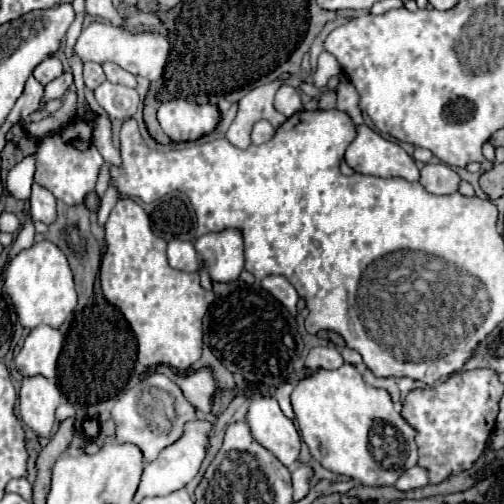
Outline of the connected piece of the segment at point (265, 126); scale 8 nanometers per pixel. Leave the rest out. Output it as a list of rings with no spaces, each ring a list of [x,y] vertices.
[[[257,121],[257,123],[253,125],[253,131],[251,131],[251,143],[253,143],[253,145],[263,145],[263,143],[269,141],[273,135],[275,135],[275,129],[271,127],[269,121]]]

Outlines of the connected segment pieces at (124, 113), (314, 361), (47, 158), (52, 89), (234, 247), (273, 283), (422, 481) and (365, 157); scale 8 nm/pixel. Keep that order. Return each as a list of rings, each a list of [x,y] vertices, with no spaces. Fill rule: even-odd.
[[[109,81],[101,83],[95,89],[95,99],[105,109],[109,119],[121,119],[121,121],[133,117],[141,105],[141,97],[135,89],[125,85],[115,85]]]
[[[313,347],[305,359],[305,367],[315,369],[337,369],[343,365],[343,357],[335,347]]]
[[[75,119],[65,129],[57,131],[55,135],[49,135],[39,141],[39,153],[37,153],[37,171],[35,171],[35,183],[47,187],[57,199],[61,199],[67,205],[83,203],[85,195],[95,189],[99,167],[103,165],[103,157],[99,151],[91,145],[91,123]],[[75,141],[85,143],[85,151],[79,151],[73,147]]]
[[[63,73],[63,75],[61,75],[61,77],[57,77],[55,81],[51,81],[51,83],[45,87],[45,97],[43,97],[43,101],[41,101],[41,109],[43,109],[45,101],[63,97],[71,83],[73,83],[73,75],[71,75],[71,73]]]
[[[239,229],[205,233],[195,239],[197,253],[205,259],[213,281],[235,281],[243,269],[243,247]]]
[[[267,275],[265,279],[261,279],[261,287],[267,289],[277,301],[281,301],[289,311],[295,313],[299,295],[297,295],[295,287],[283,275]]]
[[[415,465],[407,471],[403,471],[403,475],[397,479],[395,487],[401,489],[401,491],[409,491],[409,489],[419,489],[419,487],[425,487],[429,481],[427,481],[427,469]]]
[[[357,125],[357,137],[347,147],[347,165],[361,175],[373,177],[401,177],[407,181],[419,179],[419,169],[415,161],[393,141],[383,139],[379,133],[367,125]]]

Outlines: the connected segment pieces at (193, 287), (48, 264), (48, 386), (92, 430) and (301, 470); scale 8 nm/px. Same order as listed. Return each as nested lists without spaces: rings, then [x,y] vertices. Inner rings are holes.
[[[123,197],[121,201],[117,201],[105,225],[105,239],[107,239],[107,251],[101,261],[101,277],[99,277],[101,289],[105,293],[105,299],[113,303],[129,321],[137,339],[137,347],[139,347],[137,361],[145,367],[169,365],[179,371],[189,369],[201,357],[201,347],[203,347],[201,321],[215,295],[201,287],[199,275],[169,267],[167,255],[165,255],[167,241],[163,241],[161,237],[155,237],[155,233],[151,231],[151,221],[137,201],[129,197]]]
[[[51,241],[33,243],[29,249],[19,251],[5,271],[5,293],[11,297],[17,317],[25,329],[33,329],[37,325],[51,325],[59,327],[75,309],[77,295],[73,285],[73,275],[63,257],[63,251]]]
[[[41,375],[25,377],[19,391],[19,409],[23,421],[37,433],[47,437],[53,431],[55,409],[62,393],[56,379]]]
[[[93,417],[85,419],[83,425],[81,425],[81,433],[83,433],[83,437],[85,437],[87,441],[97,439],[97,435],[99,435],[99,423],[97,423],[97,419],[93,419]]]
[[[297,465],[293,469],[293,499],[303,499],[309,491],[309,479],[311,479],[311,467],[309,465]]]

